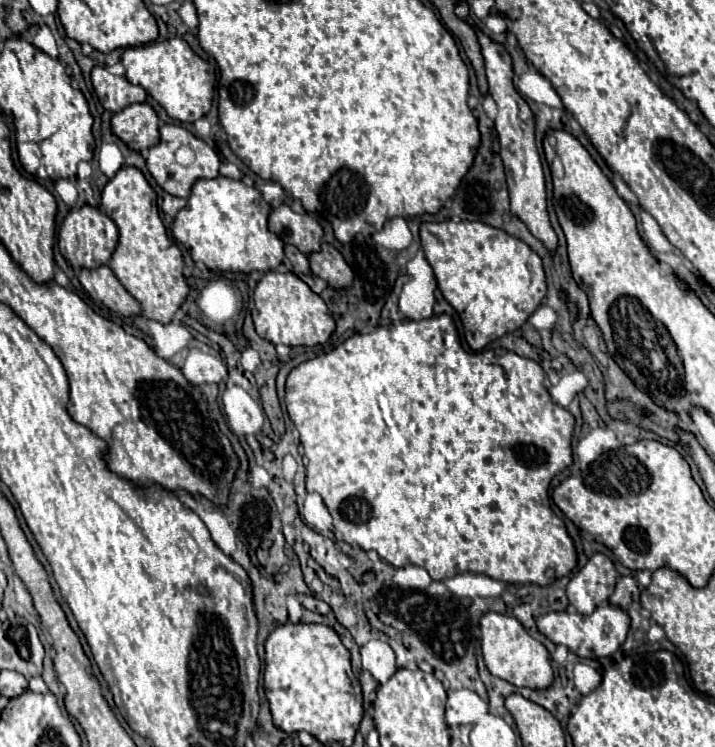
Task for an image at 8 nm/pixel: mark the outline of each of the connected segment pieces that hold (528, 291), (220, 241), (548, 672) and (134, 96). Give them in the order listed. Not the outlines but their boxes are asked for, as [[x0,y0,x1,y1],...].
[[420,221,546,351],[172,177,284,273],[480,613,554,689],[92,65,146,113]]

